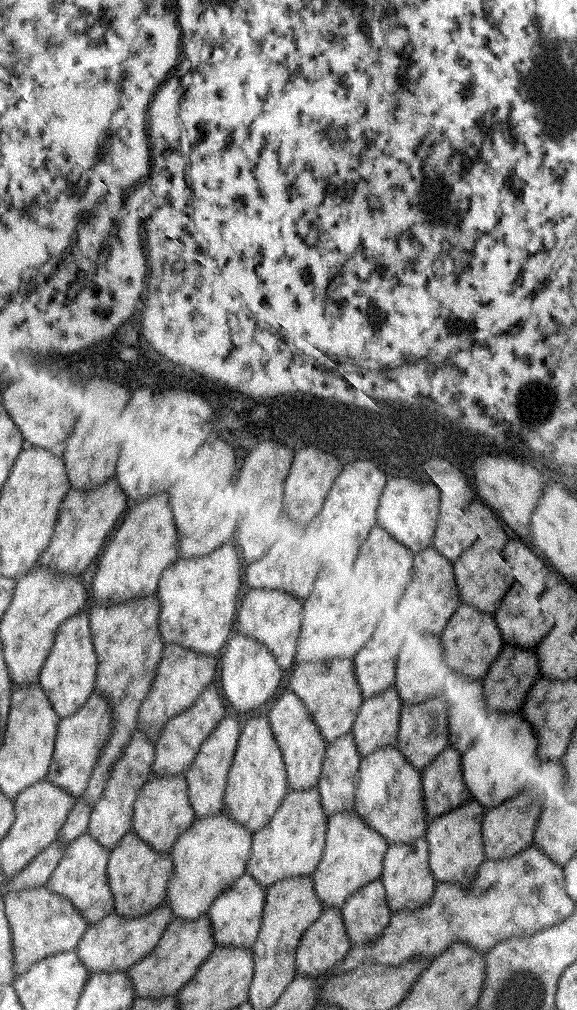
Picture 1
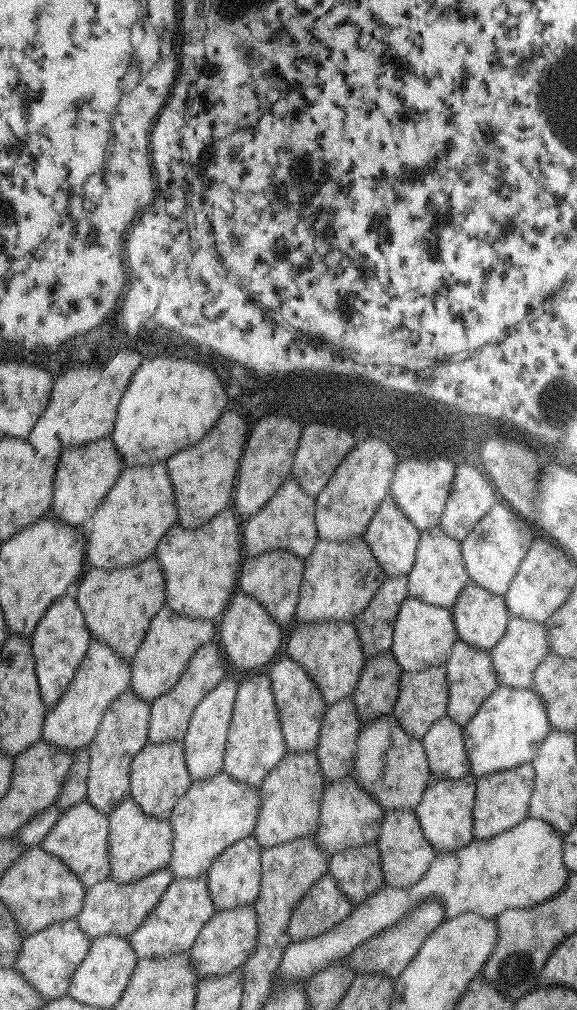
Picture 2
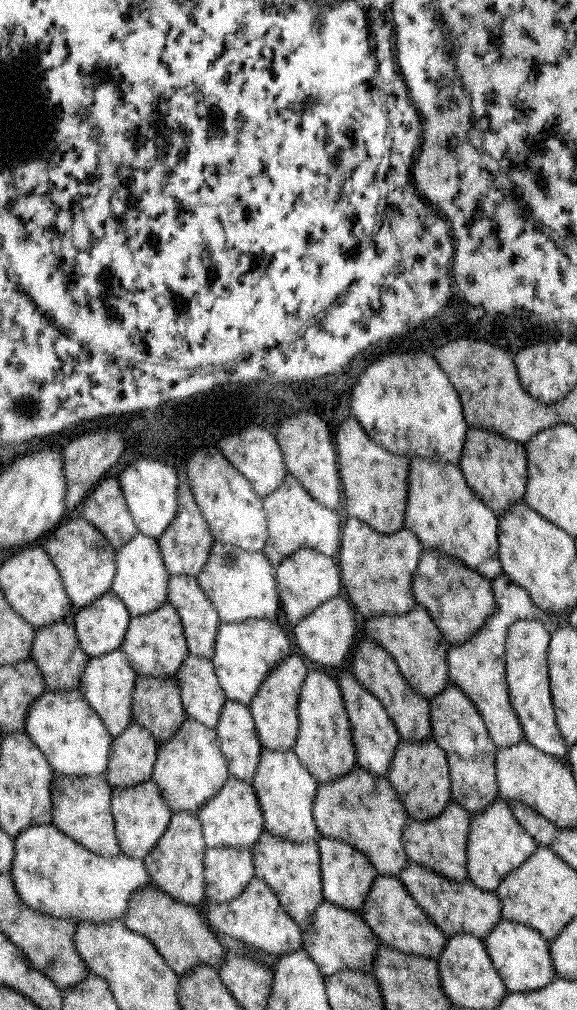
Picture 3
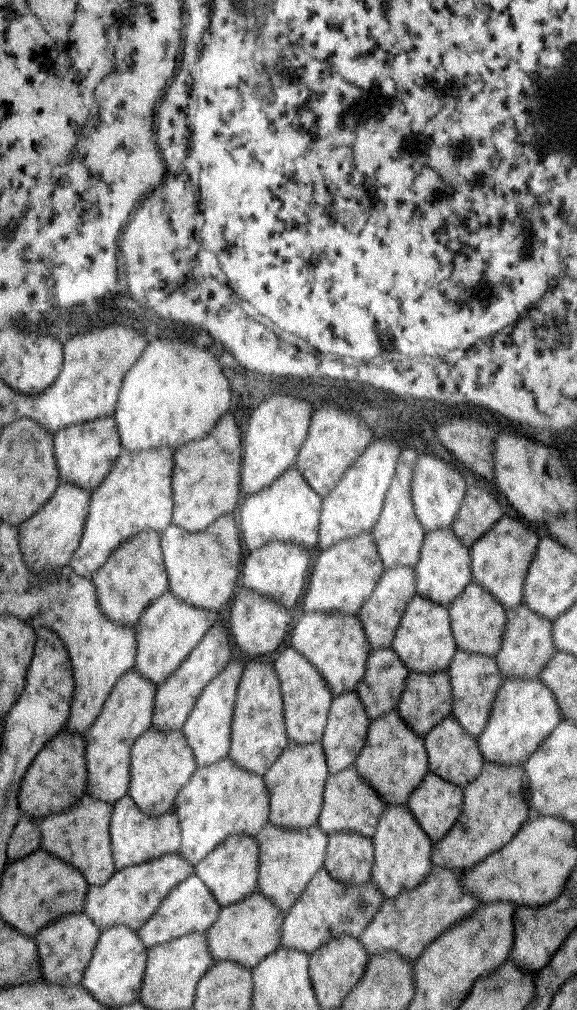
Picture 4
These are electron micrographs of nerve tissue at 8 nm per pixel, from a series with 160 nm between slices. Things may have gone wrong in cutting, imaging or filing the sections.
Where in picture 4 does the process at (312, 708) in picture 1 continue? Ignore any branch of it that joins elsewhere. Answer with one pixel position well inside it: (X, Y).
(337, 645)

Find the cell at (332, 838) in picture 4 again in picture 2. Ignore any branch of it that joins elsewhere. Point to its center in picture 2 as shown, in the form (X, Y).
(358, 870)

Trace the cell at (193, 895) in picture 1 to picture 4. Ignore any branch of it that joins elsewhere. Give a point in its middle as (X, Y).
(221, 800)

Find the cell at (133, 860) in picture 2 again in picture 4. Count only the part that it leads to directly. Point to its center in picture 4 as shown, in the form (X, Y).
(137, 838)

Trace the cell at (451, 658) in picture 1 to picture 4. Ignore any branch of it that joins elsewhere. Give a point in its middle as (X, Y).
(480, 621)

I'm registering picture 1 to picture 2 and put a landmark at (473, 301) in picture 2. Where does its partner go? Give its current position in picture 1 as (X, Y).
(451, 299)

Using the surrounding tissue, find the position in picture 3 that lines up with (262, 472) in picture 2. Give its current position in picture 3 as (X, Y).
(322, 483)

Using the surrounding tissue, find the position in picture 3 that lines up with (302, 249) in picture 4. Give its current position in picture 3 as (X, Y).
(274, 249)

